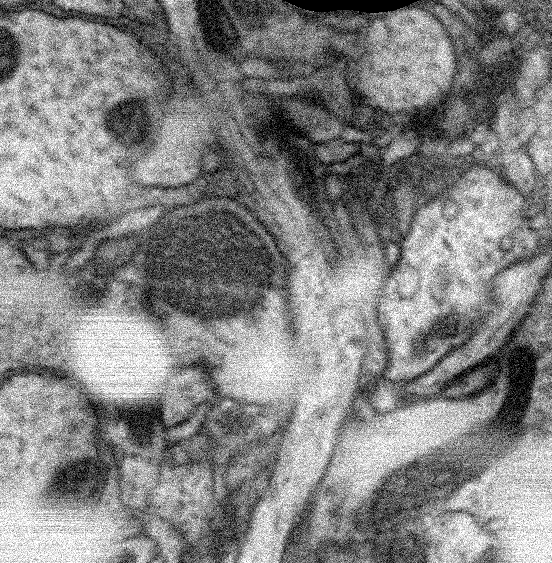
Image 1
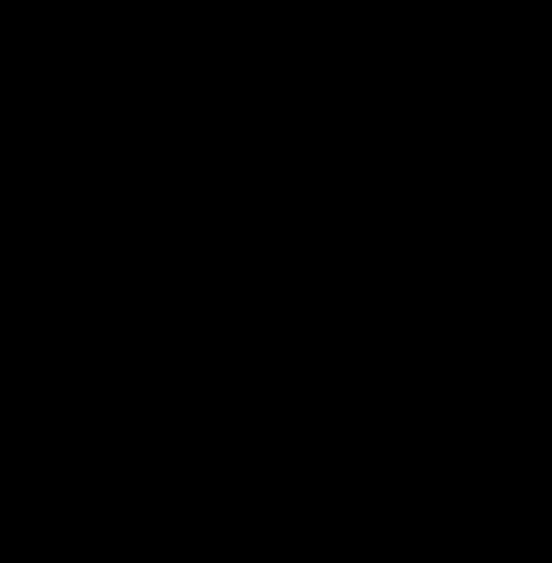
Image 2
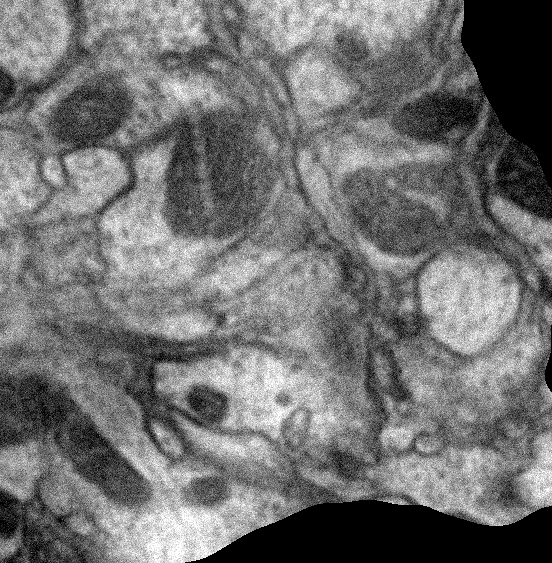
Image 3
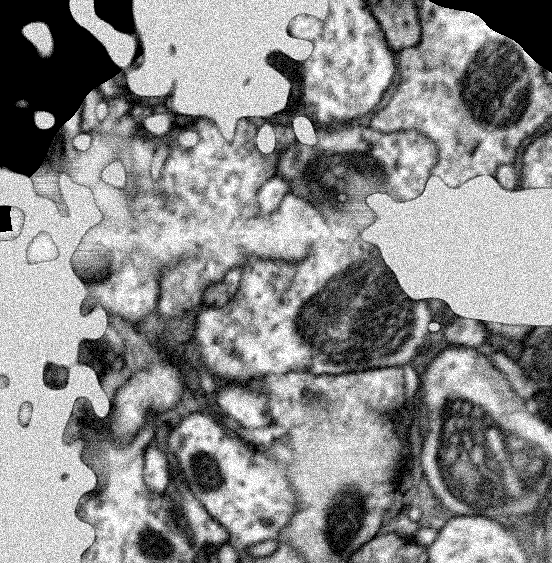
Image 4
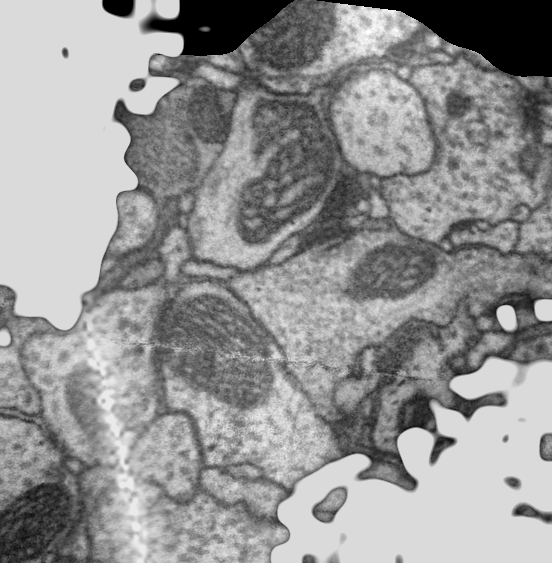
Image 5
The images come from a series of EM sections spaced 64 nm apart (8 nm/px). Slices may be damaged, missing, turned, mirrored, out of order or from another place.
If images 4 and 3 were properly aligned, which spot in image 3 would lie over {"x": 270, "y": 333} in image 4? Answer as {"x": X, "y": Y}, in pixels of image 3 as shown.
{"x": 159, "y": 256}

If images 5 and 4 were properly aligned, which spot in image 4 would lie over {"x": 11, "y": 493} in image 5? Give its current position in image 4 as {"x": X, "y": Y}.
{"x": 312, "y": 62}

